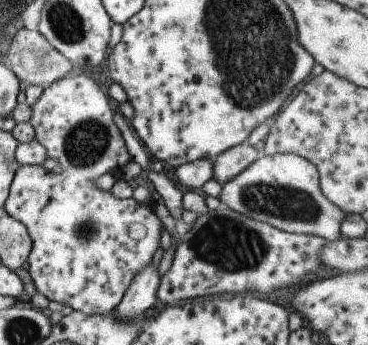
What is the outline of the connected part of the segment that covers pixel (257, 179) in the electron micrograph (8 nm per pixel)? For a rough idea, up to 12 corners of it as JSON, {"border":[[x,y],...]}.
{"border":[[262,155],[222,186],[235,212],[342,239],[314,164]]}

